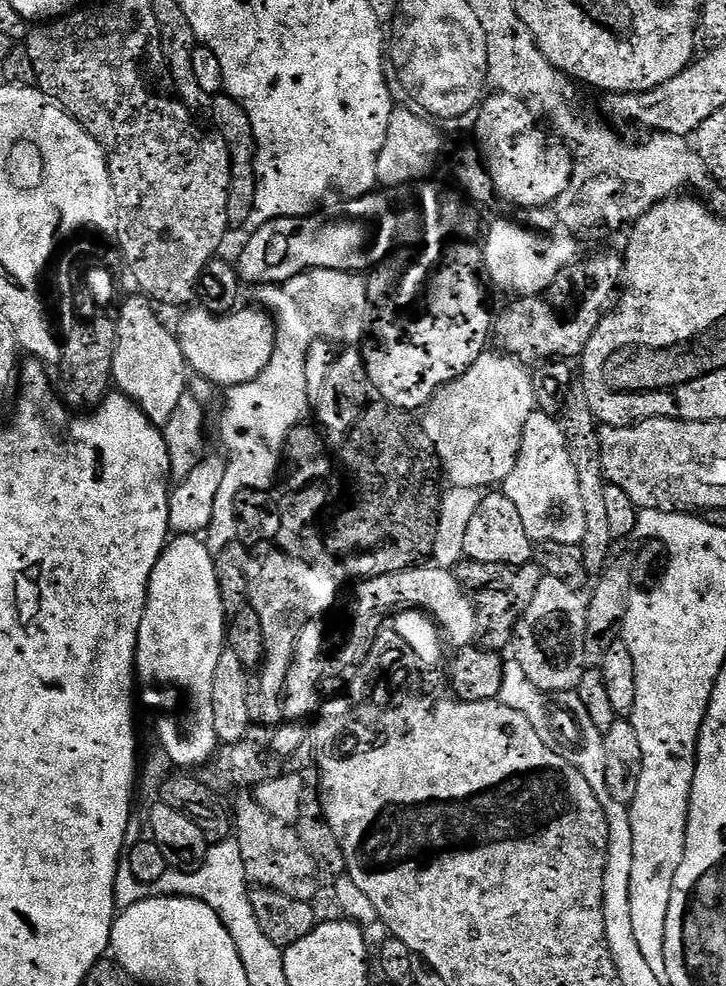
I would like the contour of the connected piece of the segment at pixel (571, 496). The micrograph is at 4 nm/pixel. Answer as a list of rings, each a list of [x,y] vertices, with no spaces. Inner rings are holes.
[[[539,410],[530,414],[526,430],[522,434],[522,446],[514,470],[504,479],[502,491],[514,506],[518,506],[518,515],[522,517],[522,526],[534,542],[560,542],[583,545],[586,538],[586,510],[582,502],[582,490],[578,486],[578,474],[570,458],[568,439],[564,437],[561,421],[555,416],[548,416]]]

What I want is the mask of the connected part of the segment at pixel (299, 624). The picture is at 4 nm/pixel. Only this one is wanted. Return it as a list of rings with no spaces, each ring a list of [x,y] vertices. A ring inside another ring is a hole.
[[[323,483],[311,484],[291,493],[280,506],[282,526],[278,526],[278,534],[269,543],[261,544],[255,549],[252,561],[248,567],[248,581],[250,582],[250,594],[248,602],[262,621],[262,635],[266,637],[266,654],[264,664],[258,669],[260,693],[262,694],[262,721],[269,724],[269,729],[275,730],[285,723],[284,718],[284,688],[286,678],[290,674],[290,666],[294,658],[294,650],[298,642],[298,634],[311,622],[311,620],[323,617],[324,607],[332,604],[340,596],[340,587],[344,584],[346,569],[337,557],[328,551],[322,528],[316,525],[316,515],[324,508],[324,503],[329,503],[330,496],[324,493]]]

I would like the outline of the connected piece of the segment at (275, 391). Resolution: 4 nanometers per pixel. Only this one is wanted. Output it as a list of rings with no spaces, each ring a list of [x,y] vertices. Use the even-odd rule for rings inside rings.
[[[313,268],[310,272],[303,272],[301,276],[290,278],[285,284],[266,284],[257,287],[255,292],[255,303],[266,309],[276,321],[276,345],[266,370],[262,370],[258,378],[227,389],[226,392],[228,405],[225,406],[224,417],[220,420],[220,440],[224,443],[223,451],[227,453],[228,464],[225,478],[214,498],[213,520],[206,531],[206,543],[213,554],[220,552],[222,546],[230,546],[236,540],[236,518],[232,507],[238,494],[247,488],[268,490],[273,487],[272,483],[277,483],[286,438],[290,430],[309,419],[308,351],[311,350],[312,343],[315,340],[341,340],[341,345],[356,346],[365,339],[366,329],[370,324],[368,281],[363,275],[354,272]]]

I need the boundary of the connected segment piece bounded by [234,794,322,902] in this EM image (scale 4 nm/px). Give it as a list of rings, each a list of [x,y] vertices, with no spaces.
[[[240,794],[235,797],[234,808],[234,838],[238,842],[238,850],[242,850],[242,866],[246,866],[246,874],[253,885],[262,888],[272,888],[278,894],[286,894],[286,898],[315,901],[316,887],[322,884],[321,877],[316,874],[314,858],[306,854],[306,846],[302,846],[302,838],[298,838],[295,827],[283,824],[274,819],[256,801],[255,795]]]

